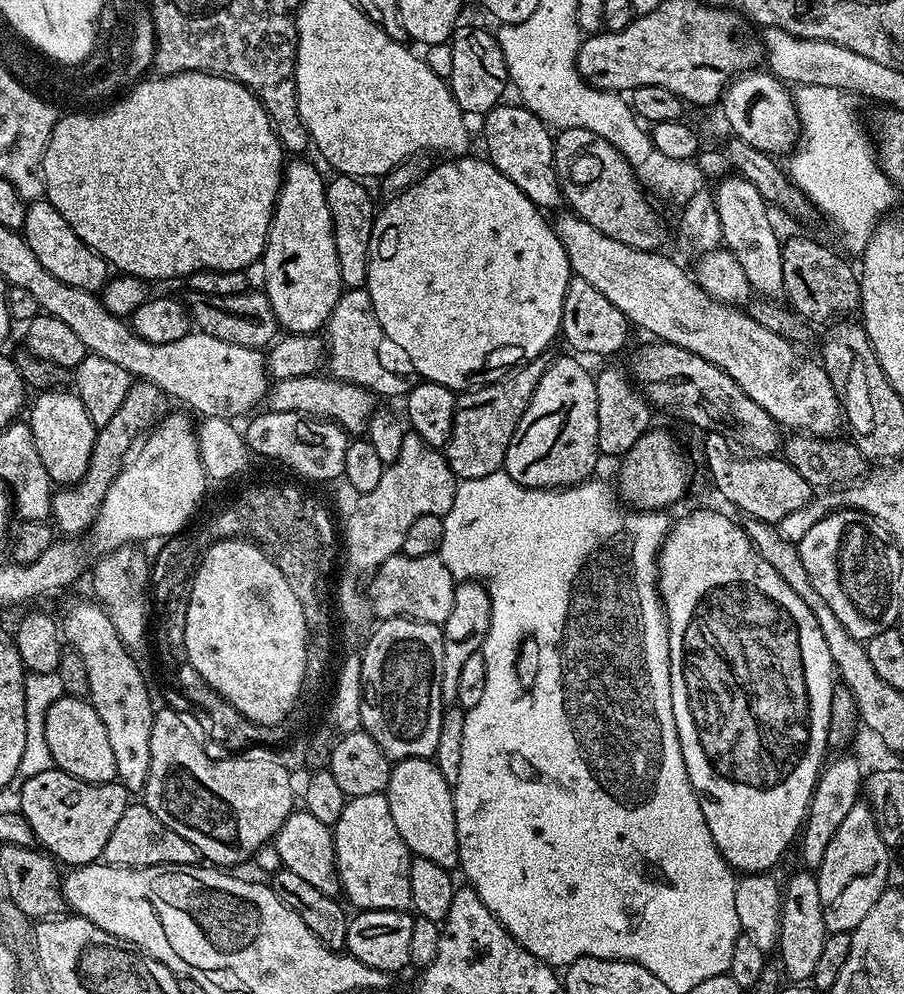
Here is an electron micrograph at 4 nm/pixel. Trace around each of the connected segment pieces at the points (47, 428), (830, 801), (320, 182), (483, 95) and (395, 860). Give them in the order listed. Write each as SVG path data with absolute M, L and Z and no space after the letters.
M75 391L41 392L35 399L33 404L31 401L26 422L34 434L34 446L38 446L38 454L46 466L46 474L50 474L52 483L56 486L77 484L88 469L98 429L90 422L90 414L86 414L86 406L82 406Z
M840 756L837 760L829 759L827 763L820 769L820 775L816 777L816 789L812 791L812 797L810 798L810 806L808 807L808 815L804 818L804 827L798 837L798 848L800 844L800 856L805 860L807 867L812 870L819 869L822 858L826 858L826 846L830 846L830 838L834 838L834 834L838 831L838 826L842 823L843 819L846 818L846 814L850 811L851 807L855 806L862 796L862 772L860 776L860 764L852 756Z
M292 158L284 165L262 257L262 291L274 310L277 325L288 334L319 333L342 295L338 250L334 250L330 206L326 202L326 176L304 159L308 158Z
M457 26L452 31L450 43L454 50L454 67L447 80L448 87L452 89L452 96L464 113L485 114L505 99L504 87L507 89L510 84L506 58L491 31L464 27Z
M384 792L354 796L345 803L342 818L338 818L332 828L332 852L336 855L336 871L340 877L343 899L349 905L352 903L353 909L395 912L408 912L411 909L410 866L413 857L406 842L402 842L402 834L398 834L398 826L394 826L394 818L390 815L390 802Z

